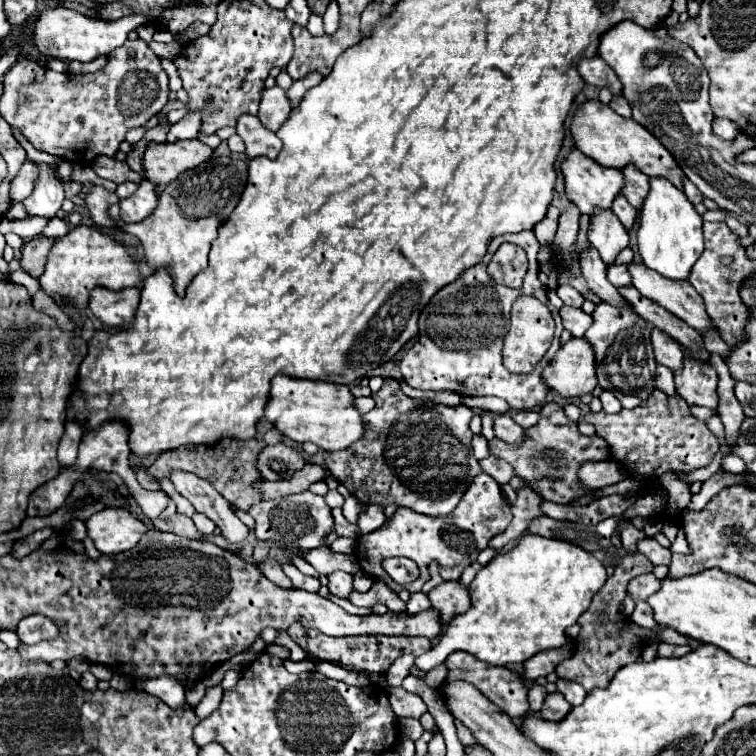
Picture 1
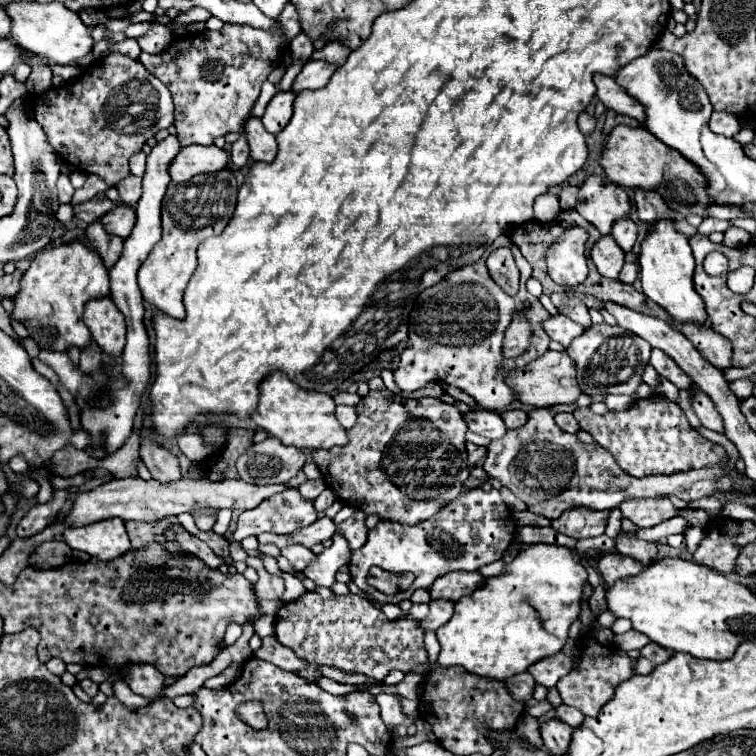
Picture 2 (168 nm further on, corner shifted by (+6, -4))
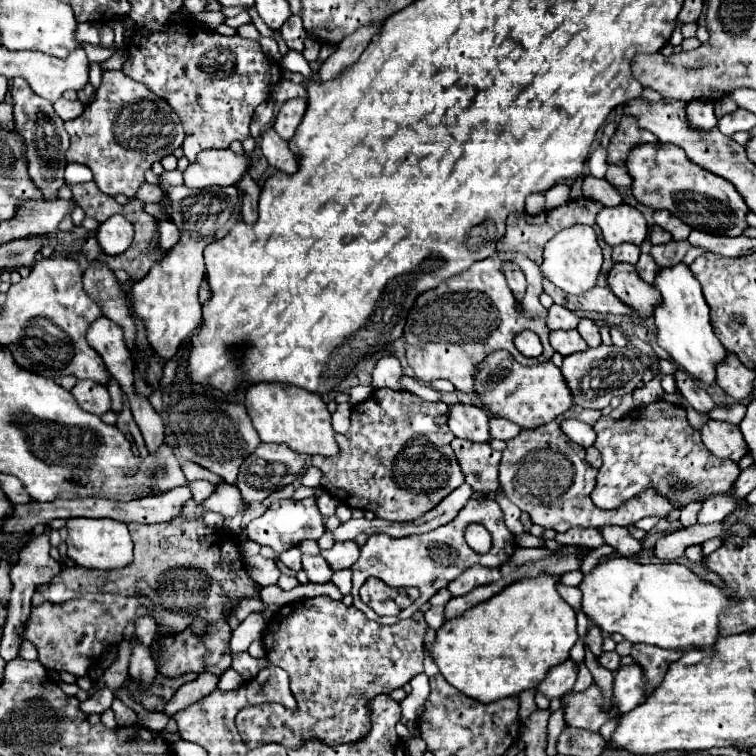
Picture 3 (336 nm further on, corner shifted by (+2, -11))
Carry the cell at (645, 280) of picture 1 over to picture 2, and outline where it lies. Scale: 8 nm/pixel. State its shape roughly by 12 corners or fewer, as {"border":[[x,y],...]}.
{"border":[[682,326],[718,370],[730,368],[732,344],[710,326]]}

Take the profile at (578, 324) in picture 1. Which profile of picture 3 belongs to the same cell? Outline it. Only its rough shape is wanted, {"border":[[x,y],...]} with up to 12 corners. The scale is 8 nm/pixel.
{"border":[[576,329],[550,331],[550,345],[560,355],[586,351]]}

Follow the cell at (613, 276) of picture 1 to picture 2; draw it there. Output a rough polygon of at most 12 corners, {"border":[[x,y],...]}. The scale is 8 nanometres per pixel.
{"border":[[626,262],[620,282],[632,284],[638,278],[638,264]]}

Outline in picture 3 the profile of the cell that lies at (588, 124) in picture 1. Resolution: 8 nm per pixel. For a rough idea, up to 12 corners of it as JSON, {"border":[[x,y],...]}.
{"border":[[660,141],[634,145],[632,195],[692,229],[738,237],[734,185]]}

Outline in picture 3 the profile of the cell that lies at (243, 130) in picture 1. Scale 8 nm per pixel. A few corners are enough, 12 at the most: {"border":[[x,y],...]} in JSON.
{"border":[[272,127],[262,133],[260,149],[270,167],[296,171],[288,143]]}

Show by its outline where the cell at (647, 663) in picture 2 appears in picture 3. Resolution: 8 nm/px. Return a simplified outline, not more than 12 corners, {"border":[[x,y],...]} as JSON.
{"border":[[636,664],[614,674],[612,703],[620,713],[646,697],[644,673]]}

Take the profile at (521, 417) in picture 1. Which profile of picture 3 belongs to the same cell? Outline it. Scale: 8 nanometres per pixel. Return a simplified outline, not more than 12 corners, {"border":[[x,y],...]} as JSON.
{"border":[[502,417],[490,419],[496,439],[512,439],[522,429]]}

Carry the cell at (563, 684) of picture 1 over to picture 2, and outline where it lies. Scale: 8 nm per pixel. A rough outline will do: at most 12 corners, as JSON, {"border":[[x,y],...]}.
{"border":[[566,704],[556,708],[556,718],[578,728],[584,720],[582,712]]}

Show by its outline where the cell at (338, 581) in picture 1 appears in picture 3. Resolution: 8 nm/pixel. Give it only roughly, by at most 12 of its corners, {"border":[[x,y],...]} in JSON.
{"border":[[304,555],[302,569],[312,583],[330,583],[334,571],[320,555]]}

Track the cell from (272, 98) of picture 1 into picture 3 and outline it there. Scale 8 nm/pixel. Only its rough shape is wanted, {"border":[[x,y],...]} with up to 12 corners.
{"border":[[288,99],[274,121],[282,139],[290,139],[306,111],[306,99]]}

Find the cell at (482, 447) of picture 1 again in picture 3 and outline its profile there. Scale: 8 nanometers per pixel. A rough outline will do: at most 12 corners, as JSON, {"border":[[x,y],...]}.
{"border":[[452,441],[466,483],[484,495],[498,485],[500,451]]}

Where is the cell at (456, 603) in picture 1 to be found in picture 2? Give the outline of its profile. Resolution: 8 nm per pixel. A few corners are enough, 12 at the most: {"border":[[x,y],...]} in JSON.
{"border":[[480,572],[440,576],[430,596],[460,600],[486,582]]}

